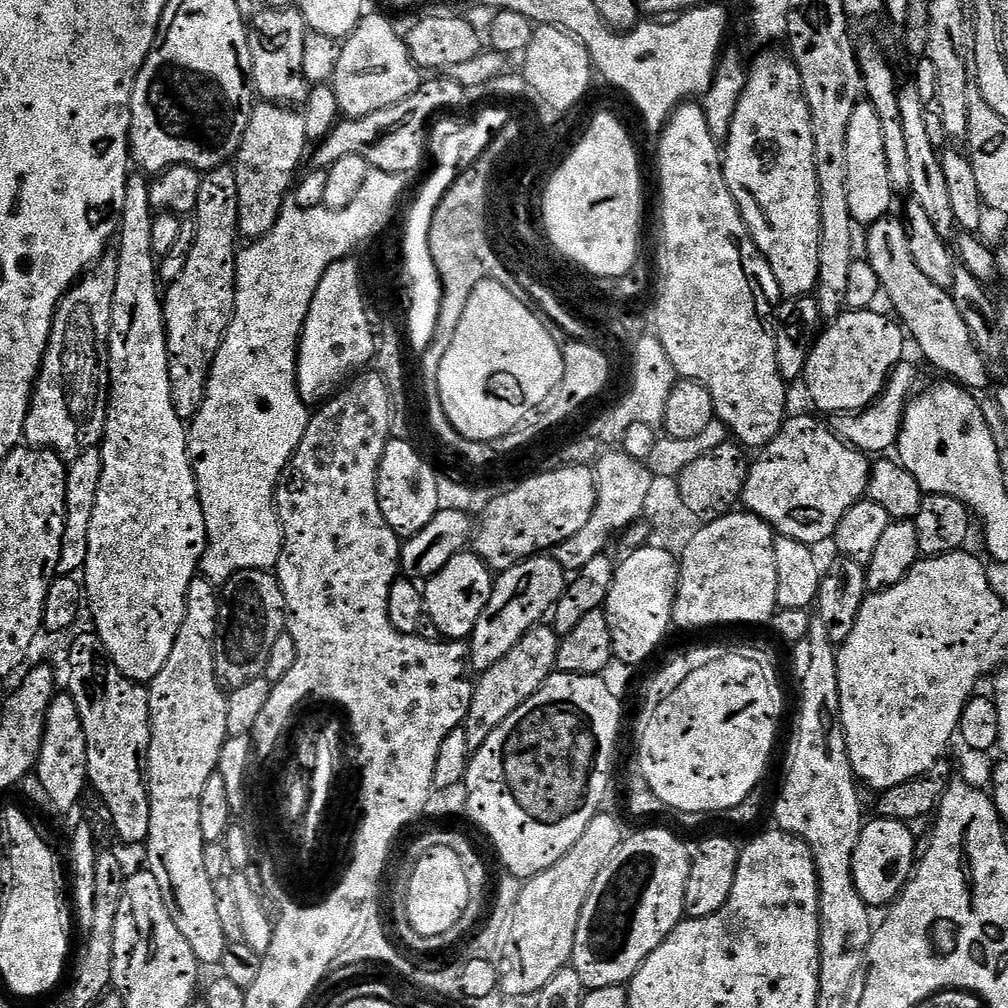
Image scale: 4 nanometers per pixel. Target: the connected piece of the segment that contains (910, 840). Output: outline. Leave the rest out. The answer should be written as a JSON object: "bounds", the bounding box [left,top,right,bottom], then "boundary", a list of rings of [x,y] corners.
{"bounds":[854,819,918,909],"boundary":[[[875,819],[865,823],[854,850],[854,886],[858,886],[858,894],[862,894],[873,909],[883,909],[895,901],[912,879],[918,863],[918,848],[916,852],[916,836],[905,821]]]}

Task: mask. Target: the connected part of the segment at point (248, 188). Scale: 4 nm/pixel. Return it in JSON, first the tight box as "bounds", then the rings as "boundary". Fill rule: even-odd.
{"bounds":[234,102,310,242],"boundary":[[[260,102],[253,107],[250,126],[246,126],[246,134],[242,134],[240,149],[234,157],[241,237],[249,236],[247,239],[255,242],[276,224],[297,183],[296,171],[308,147],[310,141],[303,111],[280,102]]]}

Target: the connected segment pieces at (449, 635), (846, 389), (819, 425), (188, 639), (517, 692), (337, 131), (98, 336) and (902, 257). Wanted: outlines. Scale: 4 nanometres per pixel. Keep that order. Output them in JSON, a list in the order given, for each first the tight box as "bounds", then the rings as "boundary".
[{"bounds":[422,550,494,642],"boundary":[[[472,550],[450,558],[450,562],[446,562],[438,574],[427,580],[422,588],[426,616],[445,641],[464,642],[471,637],[474,626],[478,626],[478,618],[482,618],[490,602],[493,583],[494,576],[488,565]]]},{"bounds":[802,310,905,414],"boundary":[[[845,310],[816,337],[816,345],[812,347],[812,353],[806,362],[806,370],[802,377],[806,386],[810,388],[816,410],[851,414],[868,408],[879,399],[896,365],[905,359],[905,329],[891,315],[883,316],[876,311]]]},{"bounds":[742,415,872,546],"boundary":[[[815,415],[807,416],[794,416],[785,419],[783,426],[780,427],[780,432],[776,437],[774,437],[768,445],[759,453],[760,456],[757,460],[753,459],[751,461],[750,467],[748,469],[748,481],[744,487],[744,494],[742,497],[742,504],[747,511],[751,512],[754,516],[760,516],[766,523],[771,526],[779,535],[789,536],[794,538],[798,542],[803,544],[810,544],[813,546],[820,546],[823,540],[831,541],[836,535],[838,526],[842,522],[842,518],[850,506],[854,506],[859,500],[865,499],[866,493],[868,491],[868,479],[872,474],[872,464],[870,463],[869,457],[865,453],[860,452],[857,448],[853,448],[851,444],[846,443],[844,440],[840,439],[839,435],[835,431],[832,432],[823,424],[820,420],[815,420]]]},{"bounds":[146,578,229,966],"boundary":[[[207,578],[192,580],[190,590],[186,594],[186,614],[182,618],[174,650],[170,650],[166,666],[162,666],[159,674],[147,685],[152,715],[152,737],[148,751],[150,834],[146,841],[146,868],[154,874],[154,878],[158,878],[158,886],[162,886],[162,898],[166,898],[166,906],[174,918],[174,926],[178,926],[178,934],[182,934],[182,938],[190,942],[190,950],[194,950],[194,954],[204,966],[219,965],[229,946],[226,934],[222,934],[222,922],[218,918],[216,886],[210,874],[206,874],[205,843],[200,813],[202,790],[206,790],[208,779],[217,775],[222,746],[229,738],[226,726],[228,698],[225,689],[220,686],[219,678],[216,677],[216,653],[221,632],[222,596],[217,585],[212,584]]]},{"bounds":[462,627,561,750],"boundary":[[[544,627],[531,628],[528,634],[520,639],[518,646],[514,646],[514,650],[510,650],[510,654],[506,654],[506,658],[502,658],[502,662],[498,662],[498,666],[492,666],[490,670],[482,673],[479,677],[480,680],[475,681],[468,717],[462,725],[473,750],[480,748],[486,742],[486,738],[490,738],[490,734],[494,734],[494,730],[498,730],[498,726],[502,726],[502,722],[506,722],[506,718],[510,718],[510,714],[514,714],[514,710],[518,710],[518,706],[522,706],[522,702],[529,700],[547,682],[549,676],[556,671],[556,659],[558,658],[561,637],[557,636],[555,627]]]},{"bounds":[315,78,466,176],"boundary":[[[447,78],[425,79],[414,95],[386,110],[378,110],[369,116],[341,119],[331,134],[319,141],[315,167],[330,169],[334,162],[342,158],[360,155],[378,172],[389,172],[395,176],[416,172],[424,160],[424,135],[428,132],[428,119],[439,108],[458,107],[464,96],[466,90],[458,82]]]},{"bounds":[23,254,120,462],"boundary":[[[108,254],[96,261],[94,267],[87,274],[80,277],[60,299],[60,305],[56,307],[54,314],[54,322],[52,323],[52,333],[48,339],[48,349],[44,355],[44,360],[40,363],[40,374],[36,378],[36,386],[32,393],[32,404],[28,407],[28,417],[24,423],[24,439],[23,443],[30,448],[43,448],[49,452],[57,452],[57,454],[65,460],[71,462],[77,460],[82,454],[86,454],[86,450],[97,447],[104,439],[104,427],[108,421],[108,398],[112,386],[112,375],[108,369],[108,343],[110,342],[110,334],[112,333],[112,311],[114,310],[114,290],[116,286],[116,275],[120,261],[115,255]]]},{"bounds":[866,219,990,390],"boundary":[[[882,219],[867,229],[866,252],[870,266],[874,266],[874,274],[878,274],[880,279],[883,295],[886,300],[888,296],[892,303],[891,311],[906,329],[911,343],[913,340],[920,347],[921,354],[938,371],[944,372],[940,374],[969,390],[986,387],[990,365],[973,344],[970,330],[962,314],[958,314],[958,306],[954,306],[951,291],[942,286],[934,286],[934,282],[930,282],[930,278],[918,270],[918,262],[914,262],[914,254],[910,254],[910,238],[905,221],[892,219]]]}]

